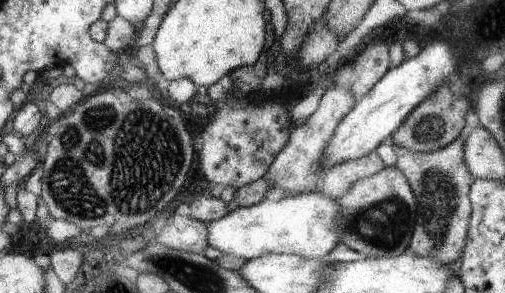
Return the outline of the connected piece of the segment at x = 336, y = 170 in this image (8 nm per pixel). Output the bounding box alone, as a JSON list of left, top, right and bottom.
[320,150,384,200]

